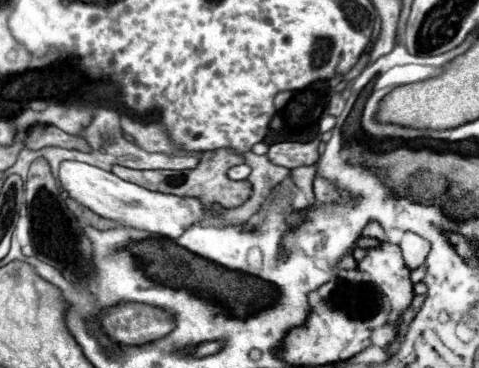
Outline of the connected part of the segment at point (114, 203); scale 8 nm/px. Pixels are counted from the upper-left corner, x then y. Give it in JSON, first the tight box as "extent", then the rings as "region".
{"extent":[58,161,210,239],"region":[[[62,161],[58,179],[64,191],[68,191],[68,195],[74,201],[92,209],[100,217],[112,219],[124,227],[148,231],[152,235],[164,235],[168,239],[180,237],[192,223],[198,223],[210,215],[206,209],[202,209],[202,203],[194,197],[178,197],[170,193],[150,191],[136,183],[120,179],[112,171],[106,171],[82,161]]]}

